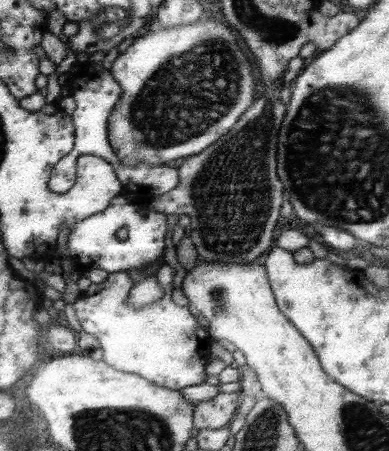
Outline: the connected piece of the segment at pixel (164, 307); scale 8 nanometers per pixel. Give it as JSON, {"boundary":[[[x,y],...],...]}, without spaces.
{"boundary":[[[167,263],[160,266],[156,277],[165,291],[162,299],[138,310],[126,303],[133,286],[132,278],[126,270],[108,274],[102,283],[92,282],[87,290],[80,293],[73,305],[83,331],[100,342],[103,361],[109,367],[142,376],[160,387],[181,390],[206,381],[204,367],[210,351],[202,351],[202,337],[196,335],[198,323],[186,309],[186,304],[178,307],[172,301],[174,275],[174,269]]]}

